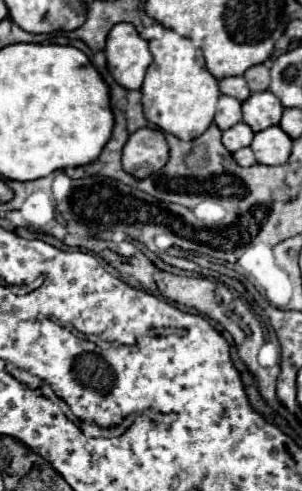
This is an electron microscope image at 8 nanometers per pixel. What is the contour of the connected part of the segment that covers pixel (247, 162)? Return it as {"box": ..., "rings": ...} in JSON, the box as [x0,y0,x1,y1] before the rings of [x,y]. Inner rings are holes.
{"box":[233,147,257,167],"rings":[[[249,147],[235,151],[233,157],[235,157],[235,161],[237,161],[241,167],[251,167],[251,165],[257,163],[257,161],[255,161],[255,155],[253,155],[253,151],[251,151]]]}

